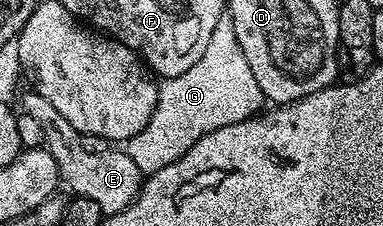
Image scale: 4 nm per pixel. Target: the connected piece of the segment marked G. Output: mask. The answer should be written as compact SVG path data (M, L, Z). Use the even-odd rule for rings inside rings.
M224 17L213 25L209 45L205 45L205 53L197 57L197 62L185 69L185 73L177 73L177 77L169 77L159 83L157 105L153 109L153 117L149 117L149 125L126 140L125 150L144 176L152 175L165 169L165 165L173 165L177 157L185 157L185 153L189 153L205 133L225 129L225 125L237 125L237 121L260 114L264 103L257 77L253 77L249 61L245 61L245 53L241 53L233 21Z

